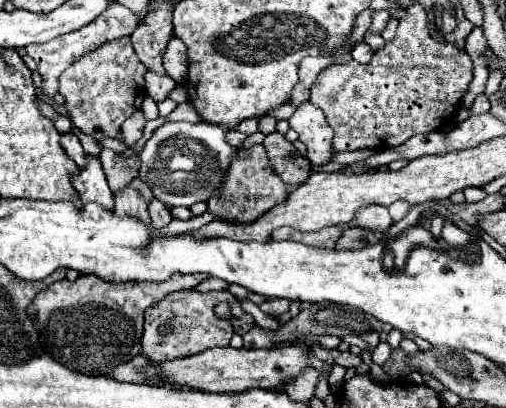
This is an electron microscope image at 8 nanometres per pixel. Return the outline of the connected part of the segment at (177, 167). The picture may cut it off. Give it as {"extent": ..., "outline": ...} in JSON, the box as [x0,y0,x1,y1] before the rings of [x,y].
{"extent":[138,122,234,206],"outline":[[[166,122],[154,132],[144,146],[138,178],[146,182],[154,196],[166,206],[192,206],[196,202],[208,202],[210,192],[222,186],[228,166],[234,156],[234,148],[226,142],[224,130],[210,122]]]}

